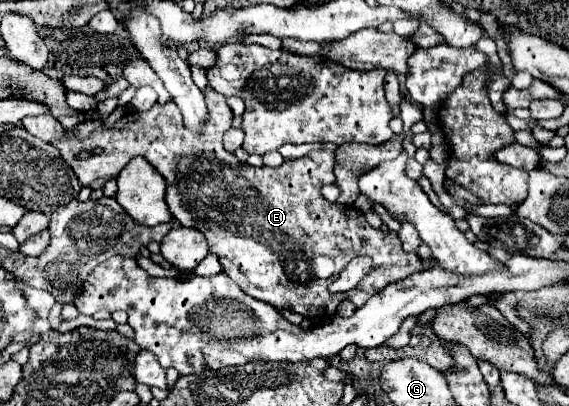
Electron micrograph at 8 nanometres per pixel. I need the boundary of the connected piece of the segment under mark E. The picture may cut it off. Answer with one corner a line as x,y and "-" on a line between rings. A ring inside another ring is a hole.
209,86
203,90
205,92
205,102
209,108
209,118
203,134
195,138
195,134
187,134
183,130
183,120
179,114
179,108
173,102
167,102
167,106
155,104
147,112
125,112
121,120
113,124
113,128
99,128
91,138
87,140
77,140
77,138
61,138
55,142
57,150
61,152
63,160
73,168
77,174
79,182
83,186
89,186
97,178
117,178
121,168
133,158
133,156
143,156
147,162
157,168
157,172
167,180
167,206
173,214
173,218
181,226
193,226
201,230
209,242
209,250
215,252
221,260
223,272
235,280
235,284
249,296
263,300
279,310
293,310
297,314
303,314
305,318
315,318
315,292
319,288
323,296
321,312
335,312
331,306
327,306
327,286
331,280
337,278
337,274
357,256
371,256
373,258
373,268
365,276
365,286
361,290
355,288
351,294
345,294
347,300
355,302
355,306
361,306
367,302
367,298
377,292
377,282
399,282
415,272
421,272
425,268
423,260
417,254
409,254
401,248
401,242
397,234
389,232
383,234
381,230
375,230
373,226
367,224
363,212
351,206
341,206
327,202
321,196
321,188
325,184
335,182
333,174
333,150
329,148
315,148
303,158
297,160
285,160
279,168
253,168
249,164
243,164
235,158
235,154
227,152
221,142
223,130
231,128
233,112
227,106
227,98
-
101,146
103,152
93,154
93,150
-
79,152
91,152
89,158
79,158

